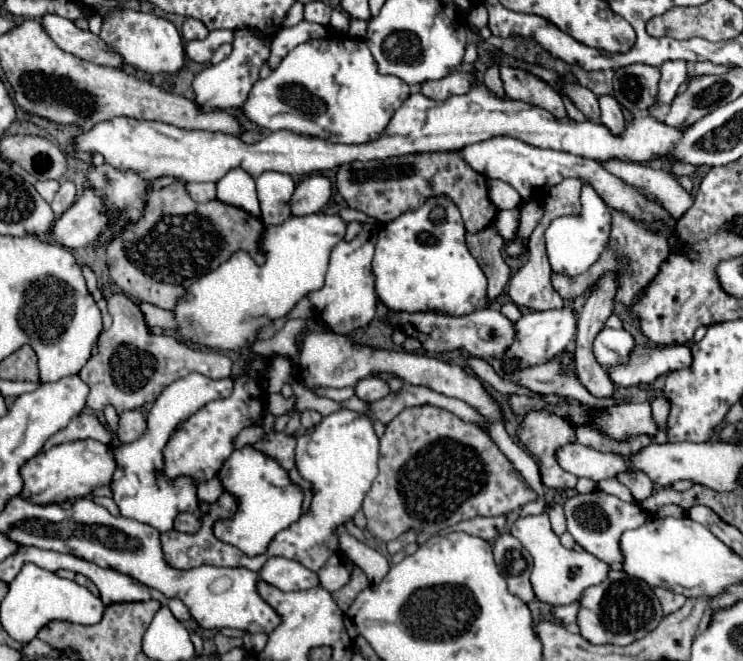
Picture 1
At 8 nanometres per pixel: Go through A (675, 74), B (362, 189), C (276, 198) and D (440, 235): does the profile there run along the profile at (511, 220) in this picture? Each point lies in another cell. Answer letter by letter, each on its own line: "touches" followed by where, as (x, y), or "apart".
A: apart
B: touches (494, 217)
C: apart
D: apart

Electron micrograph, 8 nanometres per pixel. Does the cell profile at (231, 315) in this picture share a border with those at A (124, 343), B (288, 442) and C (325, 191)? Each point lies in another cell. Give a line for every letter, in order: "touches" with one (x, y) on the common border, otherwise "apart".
A: touches (199, 345)
B: apart
C: touches (308, 213)

